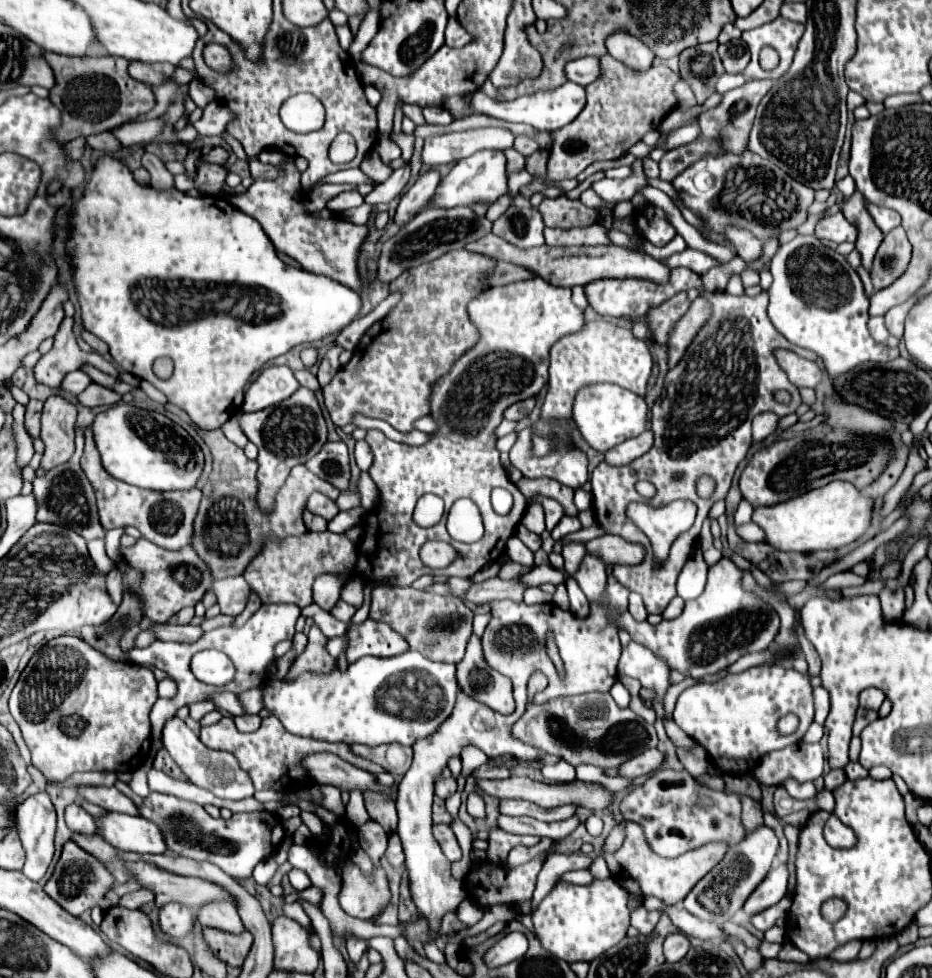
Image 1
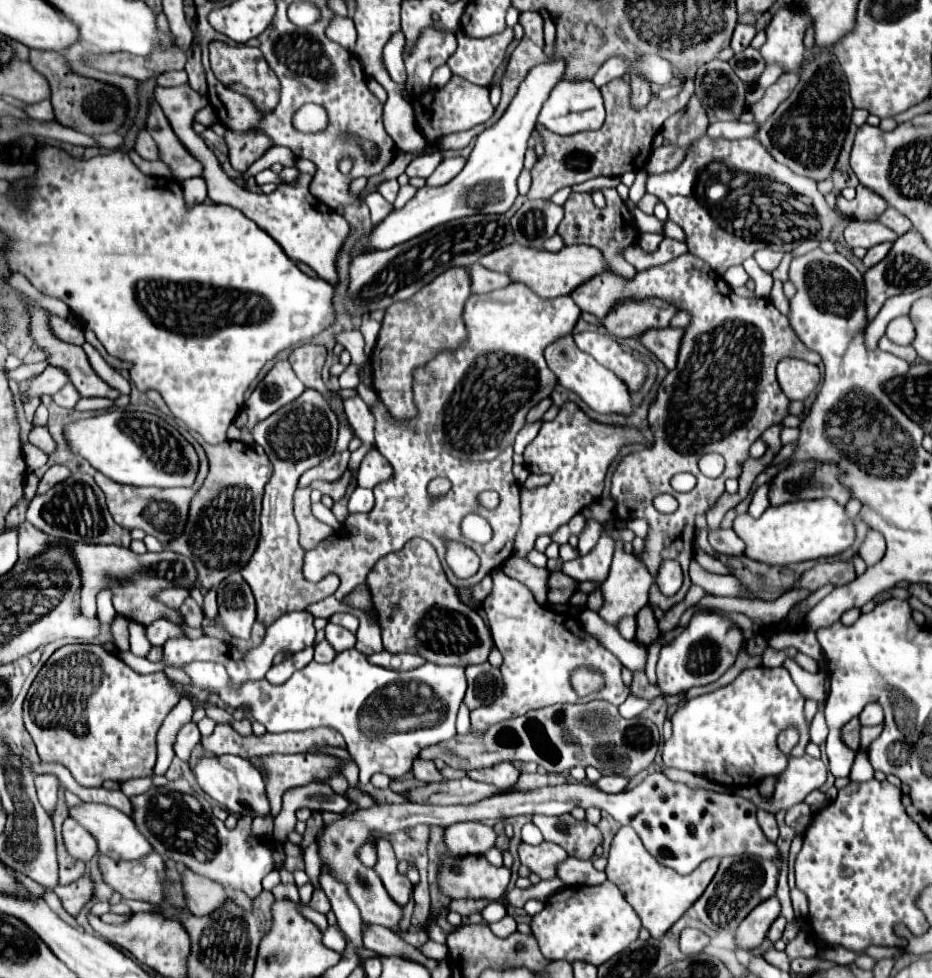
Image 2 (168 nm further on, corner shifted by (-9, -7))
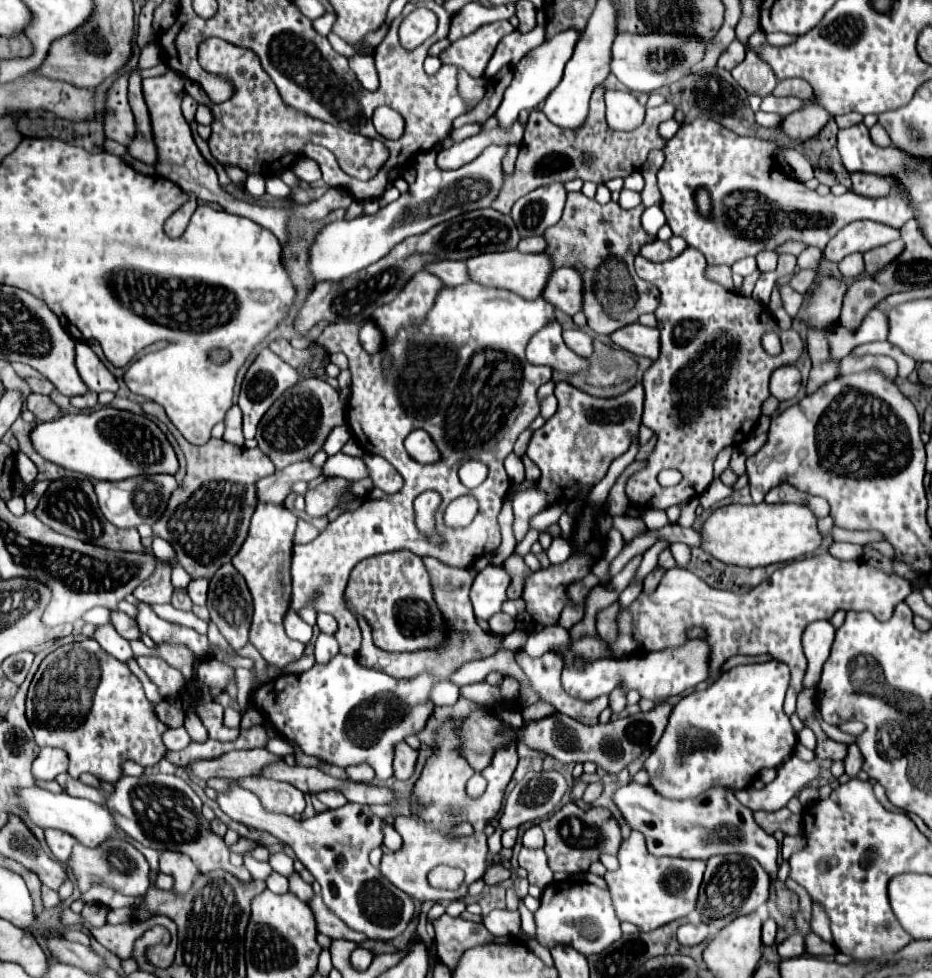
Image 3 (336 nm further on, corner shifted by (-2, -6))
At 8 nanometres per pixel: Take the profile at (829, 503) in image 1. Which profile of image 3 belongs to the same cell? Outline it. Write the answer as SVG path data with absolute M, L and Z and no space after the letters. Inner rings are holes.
M728 504L710 514L702 528L702 550L712 554L724 564L758 568L768 564L792 562L812 554L822 544L818 518L804 504Z

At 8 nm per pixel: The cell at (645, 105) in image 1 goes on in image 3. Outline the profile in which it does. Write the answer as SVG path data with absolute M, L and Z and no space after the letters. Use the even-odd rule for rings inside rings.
M598 86L596 92L592 94L588 122L580 130L562 130L562 128L554 126L542 114L542 110L530 112L530 120L528 120L528 126L524 132L524 140L520 144L520 154L516 160L514 176L506 176L504 192L502 192L500 200L496 200L496 204L492 204L492 208L496 208L498 212L504 212L504 214L510 214L510 208L514 206L514 202L518 198L522 198L524 194L528 194L540 186L548 186L554 182L568 182L568 180L580 178L580 180L592 180L592 182L604 184L618 176L624 178L624 176L632 174L634 170L642 168L650 150L664 146L664 140L658 136L658 124L664 120L670 120L674 116L674 112L676 112L674 104L666 102L658 108L648 108L644 122L636 130L616 132L606 124L604 92L606 92L606 88Z

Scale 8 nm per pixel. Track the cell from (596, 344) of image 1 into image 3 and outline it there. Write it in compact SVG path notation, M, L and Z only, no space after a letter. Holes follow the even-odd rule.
M576 328L576 330L566 330L564 334L564 342L576 352L576 354L580 354L580 356L584 356L584 358L588 358L588 356L592 356L594 354L594 340L592 340L592 336L590 334L586 334L586 332L582 332L580 328Z

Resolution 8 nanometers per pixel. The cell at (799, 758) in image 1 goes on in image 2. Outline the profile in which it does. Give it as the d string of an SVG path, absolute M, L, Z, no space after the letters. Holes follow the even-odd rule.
M789 755L787 769L779 775L779 781L771 797L759 795L757 787L741 787L737 789L737 793L745 799L751 799L759 809L775 815L801 803L813 789L823 787L823 783L827 781L827 773L829 769L821 759L809 755Z

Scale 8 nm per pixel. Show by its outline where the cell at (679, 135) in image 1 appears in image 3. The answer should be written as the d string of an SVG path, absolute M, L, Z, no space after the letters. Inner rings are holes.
M756 112L756 124L762 128L774 128L780 124L780 114L766 114L766 112Z

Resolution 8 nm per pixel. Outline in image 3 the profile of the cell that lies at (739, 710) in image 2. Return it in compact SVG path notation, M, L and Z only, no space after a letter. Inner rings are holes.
M772 660L764 664L736 666L720 676L708 690L686 694L674 708L668 726L644 762L644 770L650 772L650 784L668 798L692 798L706 792L712 786L726 786L730 790L742 790L764 768L776 768L784 756L794 752L796 732L784 712L784 696L790 682L790 668L784 662Z

